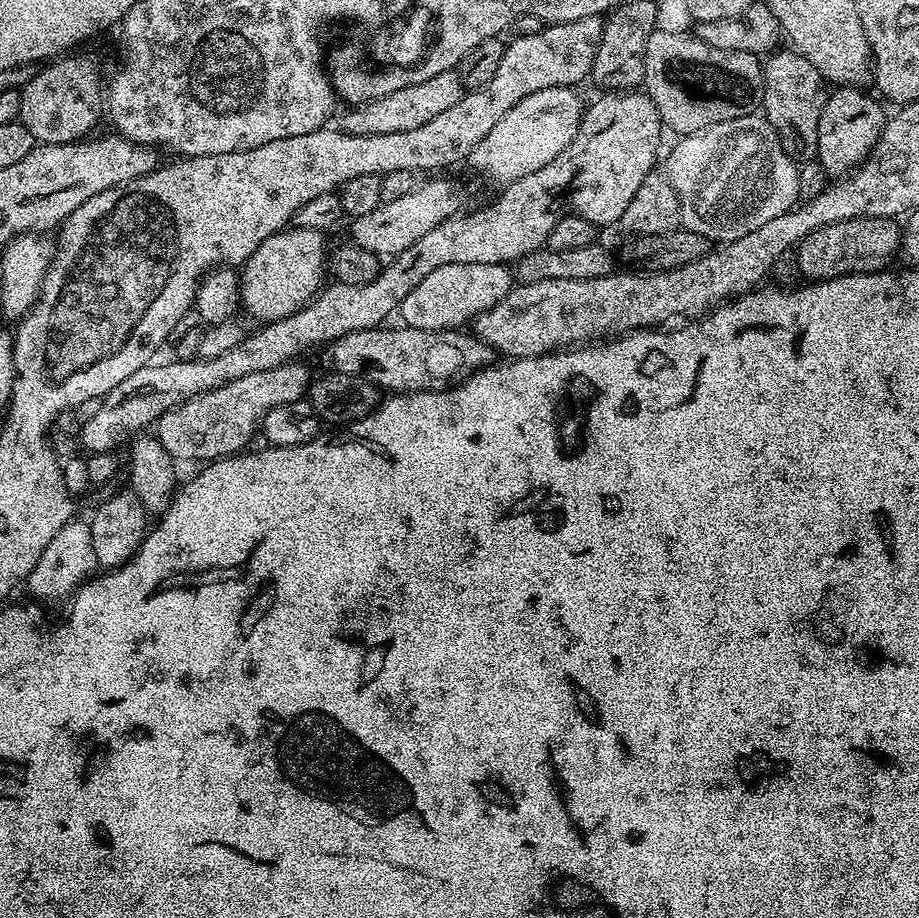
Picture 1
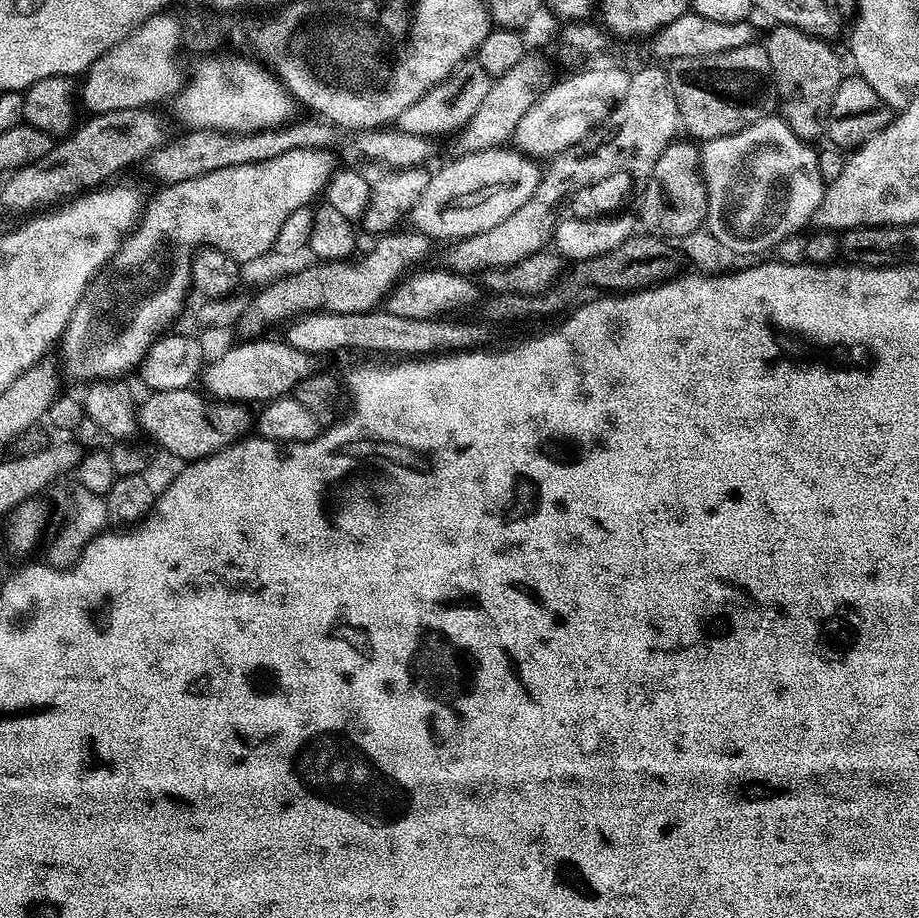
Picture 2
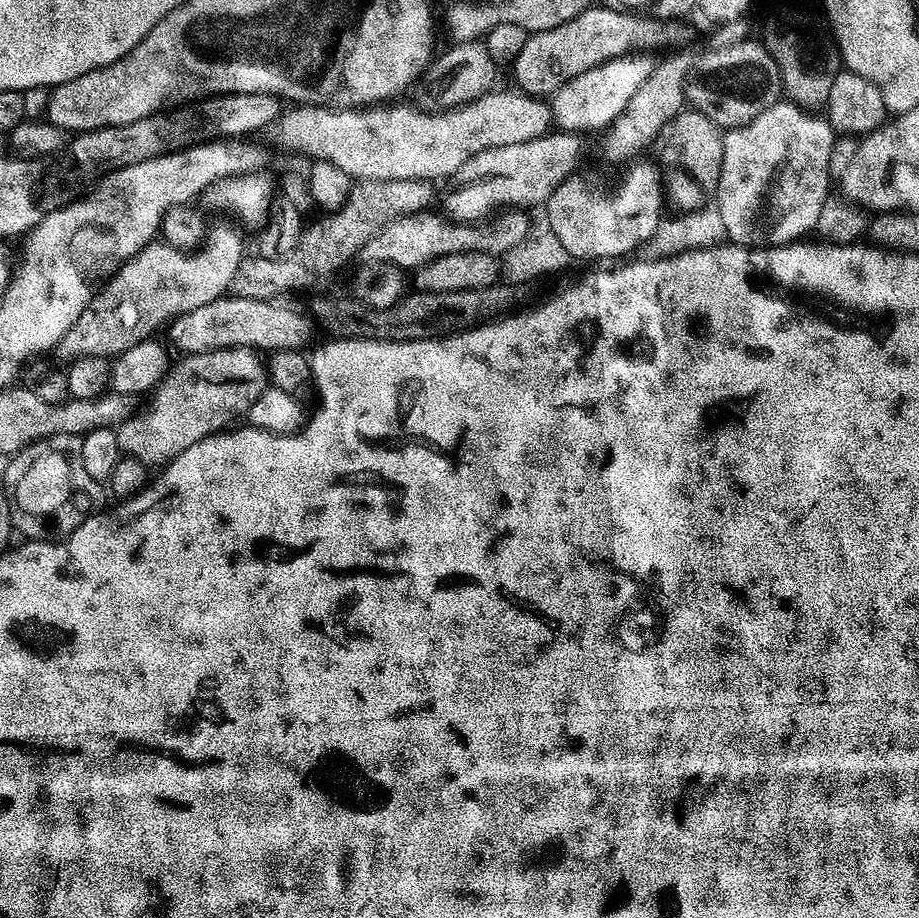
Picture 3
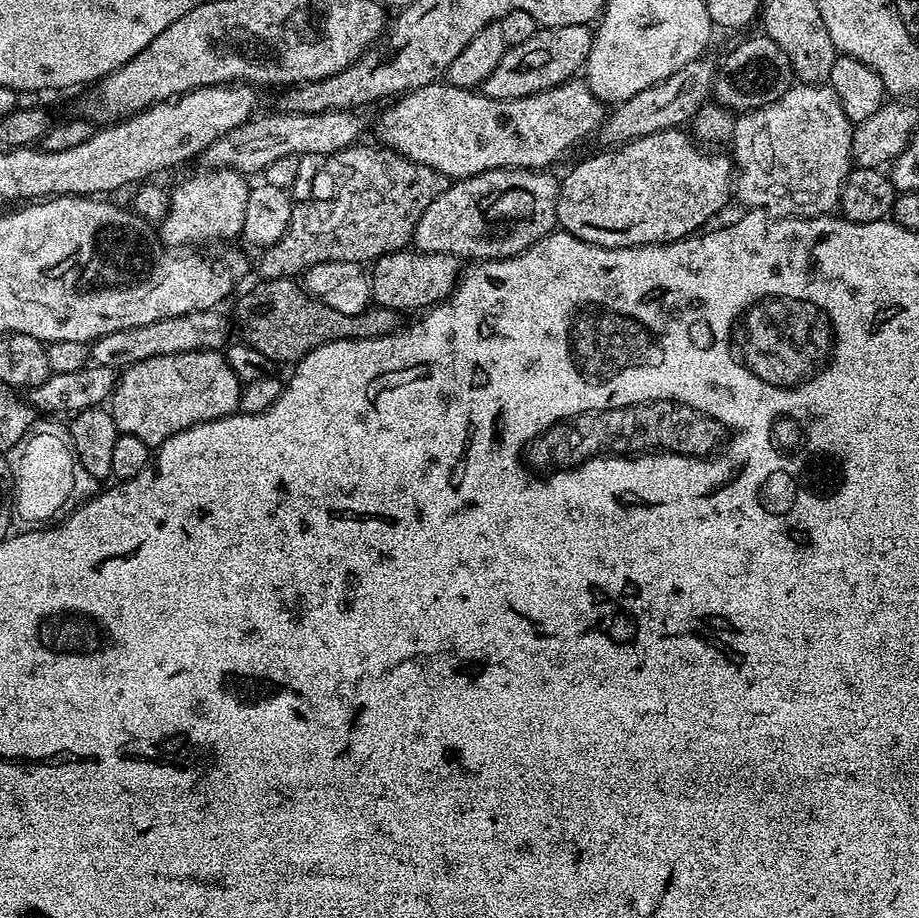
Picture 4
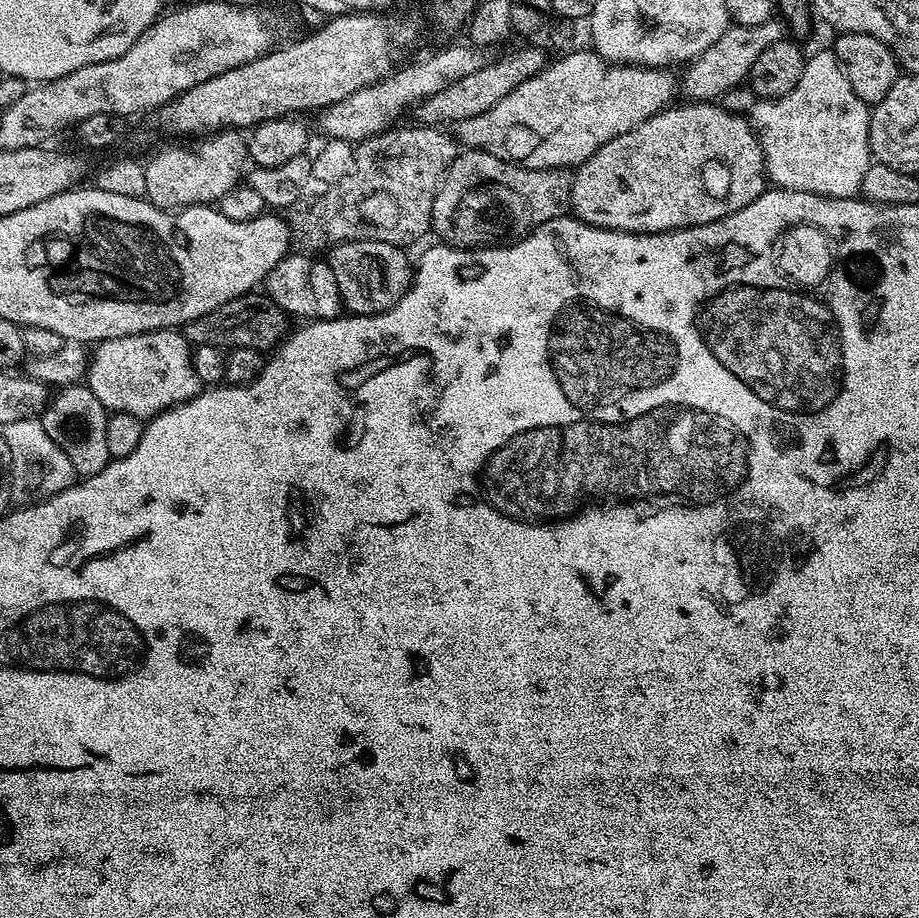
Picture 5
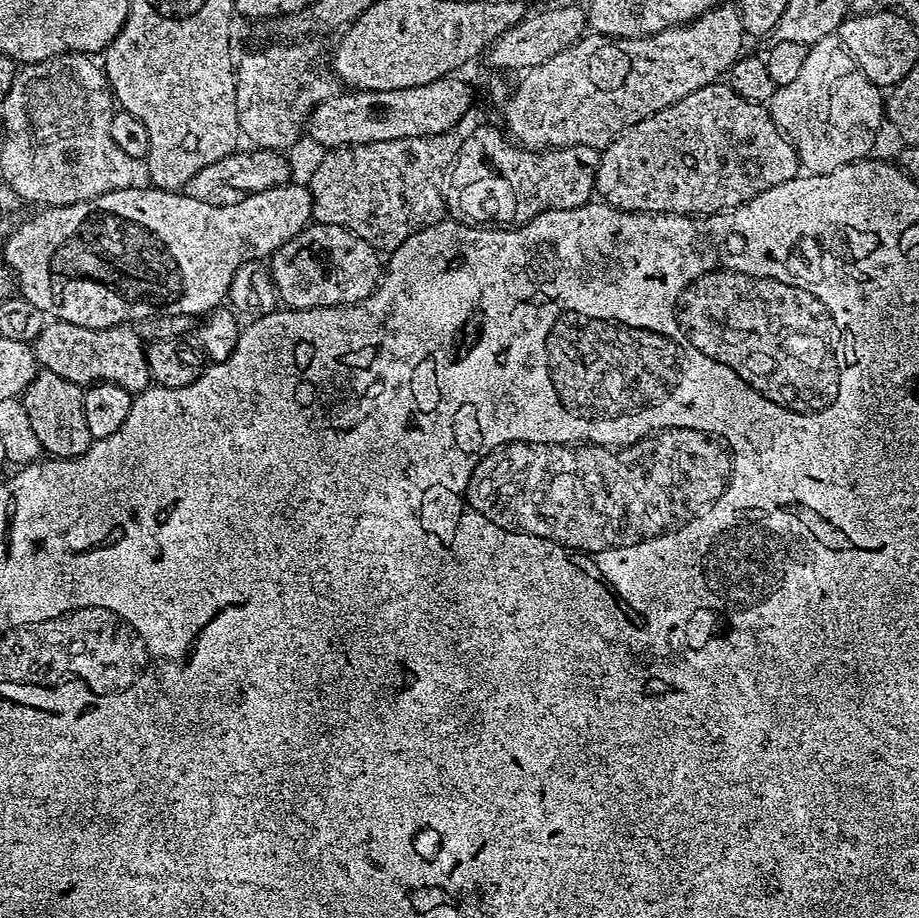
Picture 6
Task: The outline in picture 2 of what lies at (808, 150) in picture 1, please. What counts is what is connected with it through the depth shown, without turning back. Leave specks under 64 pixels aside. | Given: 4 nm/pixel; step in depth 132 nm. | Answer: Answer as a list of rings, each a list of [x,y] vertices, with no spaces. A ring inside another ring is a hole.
[[[776,24],[762,46],[770,58],[772,73],[776,79],[776,99],[779,115],[805,142],[816,142],[825,135],[828,111],[832,108],[834,94],[838,94],[845,69],[840,69],[840,56],[822,36],[811,36],[806,30],[789,24]],[[819,136],[821,136],[819,138]],[[817,139],[817,140],[816,140]]]

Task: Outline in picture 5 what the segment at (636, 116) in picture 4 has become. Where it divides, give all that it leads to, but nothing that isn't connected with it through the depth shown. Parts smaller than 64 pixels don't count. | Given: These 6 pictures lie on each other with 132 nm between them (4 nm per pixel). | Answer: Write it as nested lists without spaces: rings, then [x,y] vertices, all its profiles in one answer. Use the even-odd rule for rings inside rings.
[[[780,18],[767,20],[758,26],[732,24],[712,46],[707,46],[700,56],[683,69],[682,92],[692,102],[719,101],[726,90],[741,87],[747,81],[754,61],[762,54],[762,50],[766,50],[766,46],[774,46],[774,42],[785,39],[785,36],[786,24]]]

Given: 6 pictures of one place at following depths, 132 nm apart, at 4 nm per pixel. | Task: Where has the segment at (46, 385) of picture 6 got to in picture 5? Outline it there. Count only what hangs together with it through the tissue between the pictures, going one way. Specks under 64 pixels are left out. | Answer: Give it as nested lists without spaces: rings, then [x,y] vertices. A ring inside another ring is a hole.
[[[81,382],[59,389],[49,399],[38,419],[42,422],[46,434],[50,434],[50,438],[54,438],[54,442],[62,446],[66,458],[70,458],[70,466],[74,466],[77,477],[83,478],[98,474],[98,470],[102,470],[108,464],[110,450],[106,447],[106,422],[109,415],[102,402],[94,398],[87,383]]]

